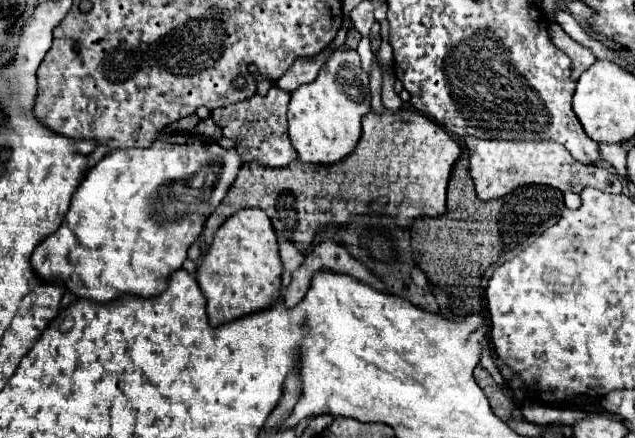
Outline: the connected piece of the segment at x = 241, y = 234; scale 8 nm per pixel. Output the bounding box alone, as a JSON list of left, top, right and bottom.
[197,208,281,326]

